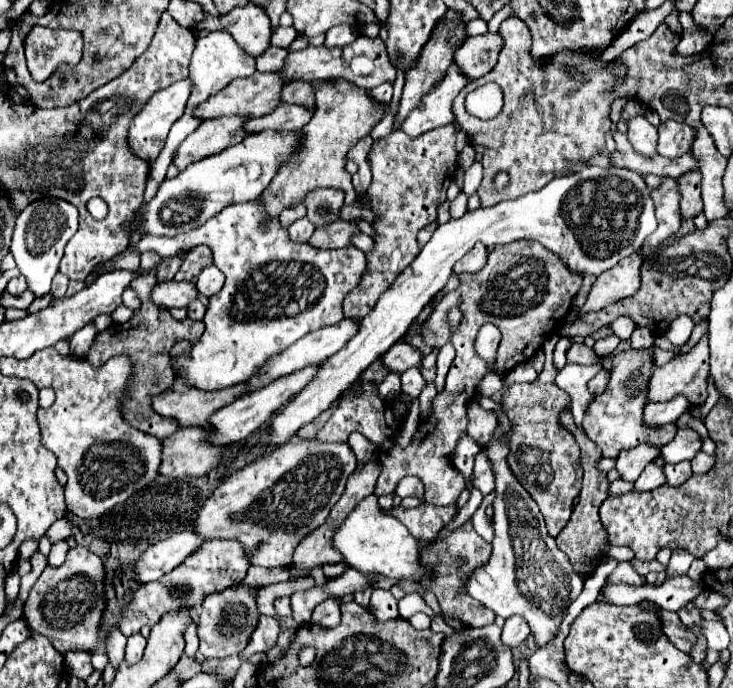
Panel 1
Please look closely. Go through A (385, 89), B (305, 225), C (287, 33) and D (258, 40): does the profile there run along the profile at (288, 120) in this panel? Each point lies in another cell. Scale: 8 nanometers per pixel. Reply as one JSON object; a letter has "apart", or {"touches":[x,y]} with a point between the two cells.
{"A":"apart","B":"apart","C":"apart","D":"apart"}

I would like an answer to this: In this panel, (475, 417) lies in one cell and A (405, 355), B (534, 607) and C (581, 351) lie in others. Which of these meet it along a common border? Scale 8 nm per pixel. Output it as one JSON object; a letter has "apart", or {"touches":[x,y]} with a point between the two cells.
{"A":"apart","B":{"touches":[495,419]},"C":"apart"}

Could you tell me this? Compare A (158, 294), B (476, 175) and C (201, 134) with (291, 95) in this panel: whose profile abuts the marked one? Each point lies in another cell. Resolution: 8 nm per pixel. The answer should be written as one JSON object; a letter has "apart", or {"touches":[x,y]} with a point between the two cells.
{"A":"apart","B":"apart","C":"apart"}

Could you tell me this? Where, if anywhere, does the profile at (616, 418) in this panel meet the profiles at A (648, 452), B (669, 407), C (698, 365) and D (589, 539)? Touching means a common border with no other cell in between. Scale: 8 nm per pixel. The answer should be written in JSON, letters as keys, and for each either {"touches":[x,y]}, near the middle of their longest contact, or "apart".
{"A":{"touches":[637,446]},"B":{"touches":[652,427]},"C":{"touches":[647,384]},"D":{"touches":[591,441]}}

